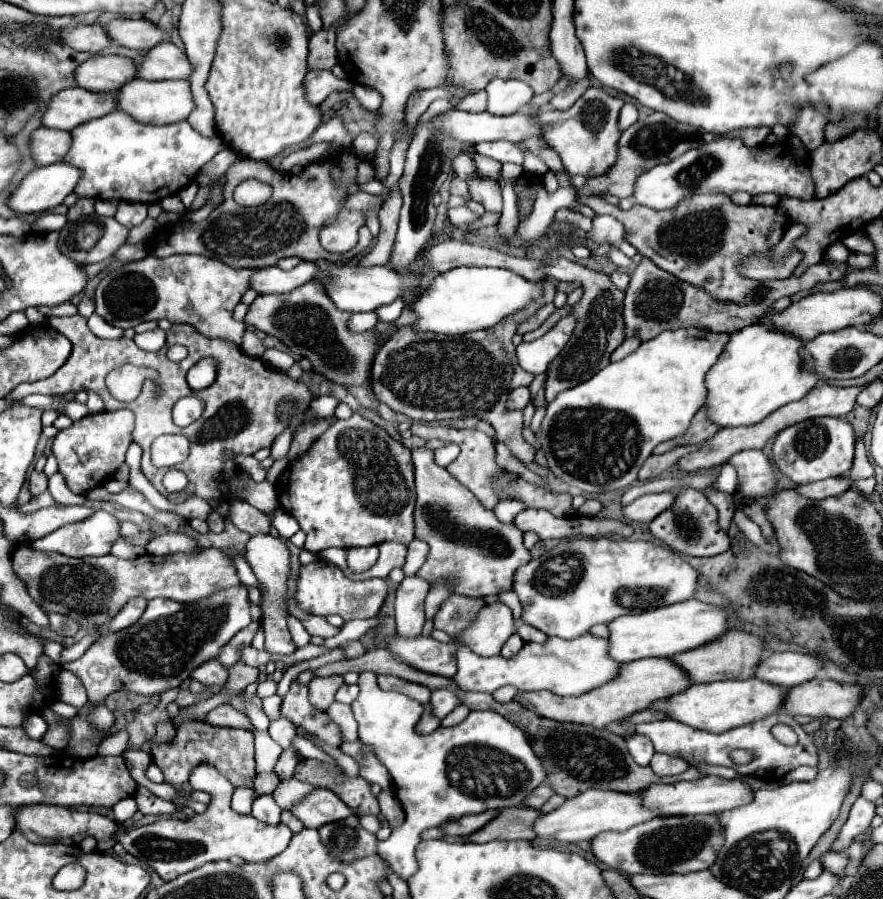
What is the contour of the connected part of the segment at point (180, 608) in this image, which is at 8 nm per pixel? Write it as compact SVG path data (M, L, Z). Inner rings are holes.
M245 586L217 590L213 596L189 604L153 598L139 624L127 628L127 632L107 632L105 646L93 646L81 660L67 662L61 668L83 682L91 706L103 702L117 690L131 690L145 696L161 694L179 688L201 664L219 660L223 646L251 622L253 618Z

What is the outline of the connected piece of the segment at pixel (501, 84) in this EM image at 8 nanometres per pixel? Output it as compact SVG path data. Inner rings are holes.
M493 78L485 90L489 94L487 110L493 114L515 114L533 98L533 88L521 80Z

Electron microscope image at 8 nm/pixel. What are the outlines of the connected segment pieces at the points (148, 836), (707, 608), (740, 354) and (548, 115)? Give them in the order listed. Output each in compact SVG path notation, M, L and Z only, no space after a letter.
M203 762L195 766L189 774L191 788L201 788L213 794L209 808L203 814L195 814L193 818L165 818L153 824L127 830L119 836L121 846L149 868L153 868L161 880L169 882L181 874L201 868L205 862L229 860L231 856L241 856L245 862L269 862L277 854L281 854L291 840L291 830L285 824L263 824L253 816L241 816L231 810L231 794L235 786L227 782L211 764Z
M685 600L671 606L661 606L643 614L627 614L619 616L609 626L609 648L607 654L619 662L631 662L651 656L671 656L677 652L685 652L691 648L697 648L717 636L721 636L727 630L725 624L725 610L713 604L703 604L697 600Z
M751 324L733 332L705 376L707 418L719 428L753 426L777 408L803 398L816 385L819 376L801 368L798 353L801 346L801 340L771 332L771 328L763 328L763 324Z
M589 88L569 110L533 110L531 116L541 124L543 138L553 146L553 150L561 156L569 174L581 176L597 176L603 174L611 164L615 164L617 156L617 140L621 132L617 130L617 116L623 106L623 100L611 96L601 88Z

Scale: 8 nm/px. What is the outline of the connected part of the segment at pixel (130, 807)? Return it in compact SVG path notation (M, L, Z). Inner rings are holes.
M125 798L125 800L121 800L119 804L115 804L115 808L113 808L113 814L115 814L115 820L117 820L117 822L129 820L135 812L137 812L135 798Z

